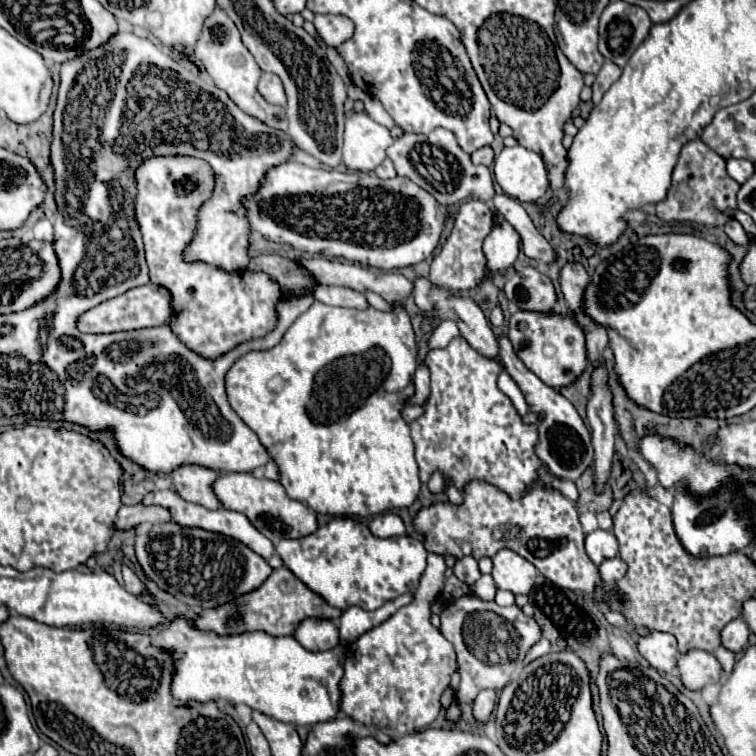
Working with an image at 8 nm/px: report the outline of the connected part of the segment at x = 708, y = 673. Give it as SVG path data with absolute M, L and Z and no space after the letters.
M691 650L683 654L677 662L681 670L681 682L687 690L701 690L707 684L715 684L721 680L723 670L717 658L705 650Z

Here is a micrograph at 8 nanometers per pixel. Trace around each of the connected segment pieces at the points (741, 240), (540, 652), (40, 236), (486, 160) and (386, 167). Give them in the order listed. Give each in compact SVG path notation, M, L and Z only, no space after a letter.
M731 218L731 220L723 226L723 230L725 230L725 234L727 234L735 244L739 244L739 246L749 246L749 244L751 244L747 232L743 230L743 226L741 226L737 220Z
M541 638L529 652L527 652L527 656L525 656L525 660L523 660L523 664L529 664L529 662L533 662L533 660L537 660L537 658L541 658L541 656L545 656L545 654L549 654L549 640L545 640L545 638Z
M39 220L37 226L35 226L35 238L37 240L47 240L51 242L53 240L53 226L49 220Z
M485 146L485 148L479 148L477 152L471 154L471 160L475 164L483 164L483 166L491 166L493 164L493 150L491 146Z
M385 158L383 164L379 164L379 166L375 168L375 174L377 174L379 178L395 178L395 176L397 176L397 174L395 174L395 166L393 166L393 162L391 162L389 158Z

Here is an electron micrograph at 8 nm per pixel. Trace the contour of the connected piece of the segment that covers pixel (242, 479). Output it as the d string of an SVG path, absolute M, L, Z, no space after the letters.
M227 474L215 482L213 490L215 490L219 502L227 510L245 514L251 520L251 524L259 532L263 532L263 536L267 536L273 544L275 544L275 540L283 540L283 538L309 536L319 528L315 512L297 500L289 500L283 486L275 480L255 478L251 474Z

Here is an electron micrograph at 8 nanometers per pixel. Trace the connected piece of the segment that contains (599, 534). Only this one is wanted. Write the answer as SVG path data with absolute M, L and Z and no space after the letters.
M595 530L585 536L585 550L599 566L603 560L617 556L617 538L609 530Z

